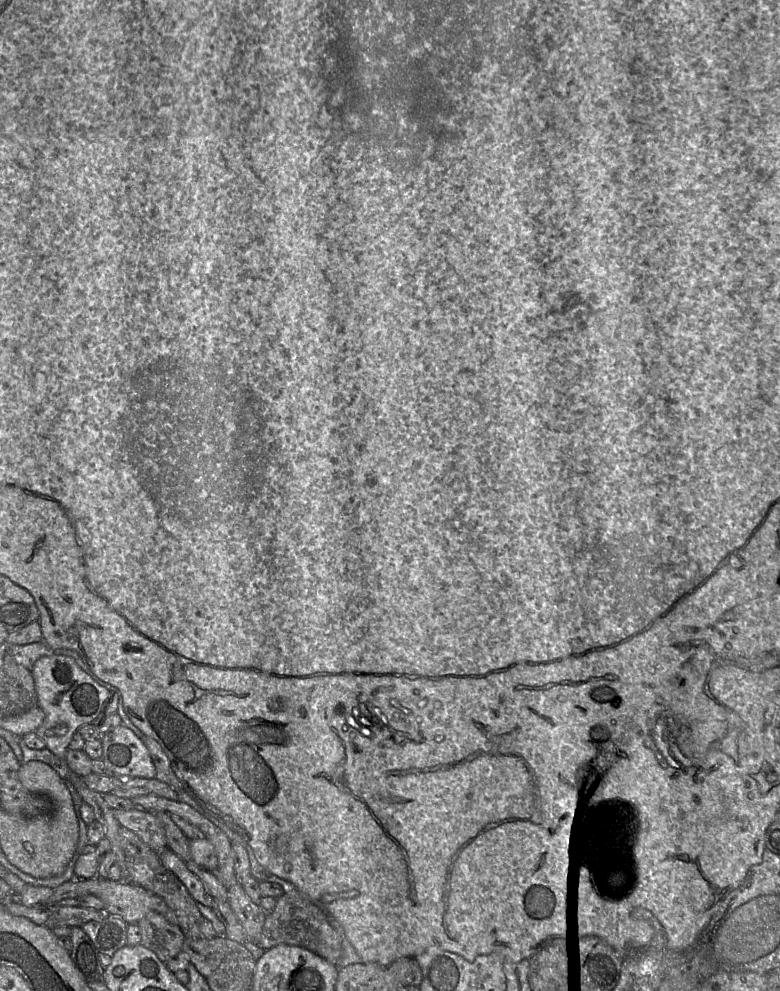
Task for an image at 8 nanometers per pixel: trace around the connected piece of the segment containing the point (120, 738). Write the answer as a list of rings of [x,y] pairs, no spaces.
[[[123,724],[100,736],[101,760],[115,776],[122,779],[155,778],[155,766],[143,742]]]

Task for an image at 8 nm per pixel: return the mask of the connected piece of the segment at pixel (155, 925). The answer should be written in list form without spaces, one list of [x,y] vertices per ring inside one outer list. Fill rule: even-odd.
[[[149,912],[136,923],[141,933],[140,944],[162,961],[182,951],[185,935],[178,925],[172,925],[158,912]]]

